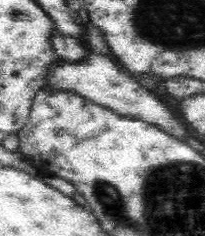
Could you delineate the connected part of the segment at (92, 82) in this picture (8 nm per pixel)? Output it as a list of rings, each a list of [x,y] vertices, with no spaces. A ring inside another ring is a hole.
[[[87,44],[86,48],[88,51],[84,59],[68,62],[62,58],[58,66],[52,66],[51,73],[47,75],[47,86],[75,92],[76,95],[84,96],[84,99],[90,99],[94,103],[103,105],[118,115],[154,124],[174,138],[188,137],[184,123],[180,123],[174,117],[174,113],[156,95],[151,93],[151,89],[134,80],[129,72],[122,71],[110,57],[96,53]]]

